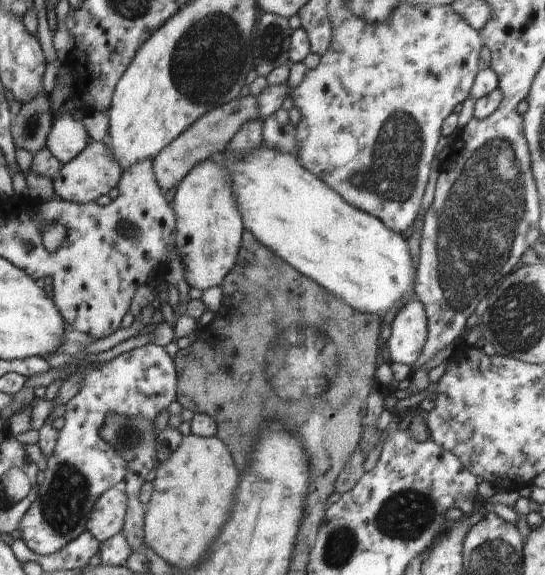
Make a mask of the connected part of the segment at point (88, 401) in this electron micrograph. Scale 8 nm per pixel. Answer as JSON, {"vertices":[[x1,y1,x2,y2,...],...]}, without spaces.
{"vertices":[[153,343,126,351,103,365,91,365,87,369,78,367,71,374,75,372,82,377,81,389,64,403,67,407,64,415,65,425,58,431,58,443,54,454,48,457,48,464,44,471,45,479,39,484,37,497,21,518,18,527,20,538,25,545,31,551,44,556,61,550,81,533,85,533,86,523,90,521,90,513,95,509,98,499,110,487,124,481,126,460,117,455,111,444,102,438,101,431,106,423,106,415,113,411,121,411,153,422,163,409,176,400,178,375,174,358,167,354,164,347]]}

